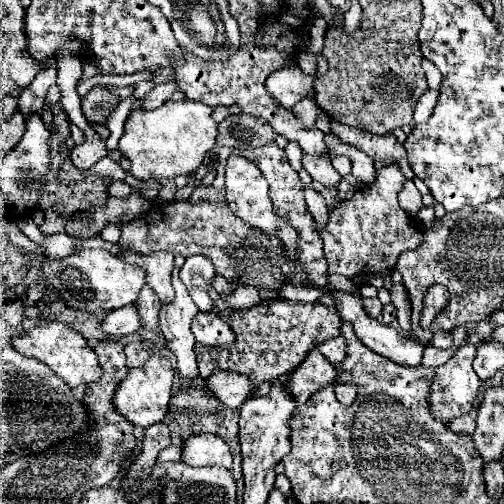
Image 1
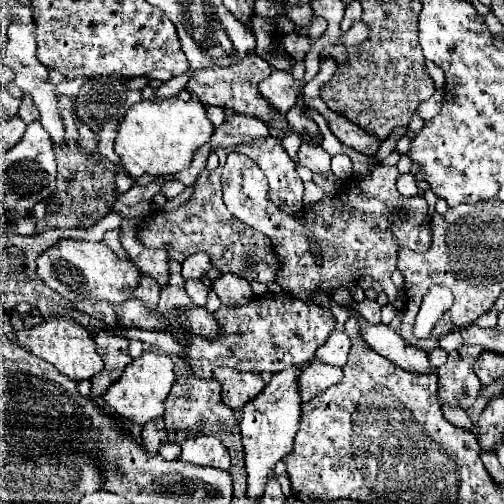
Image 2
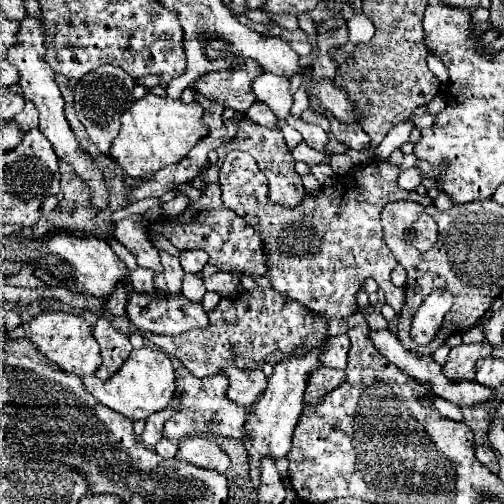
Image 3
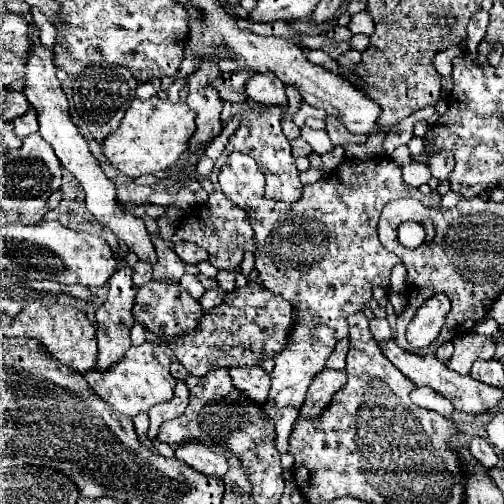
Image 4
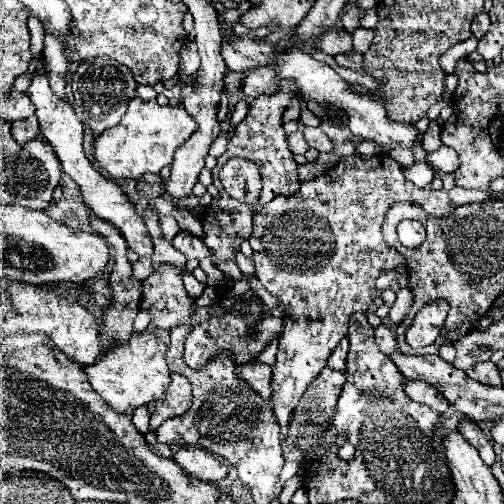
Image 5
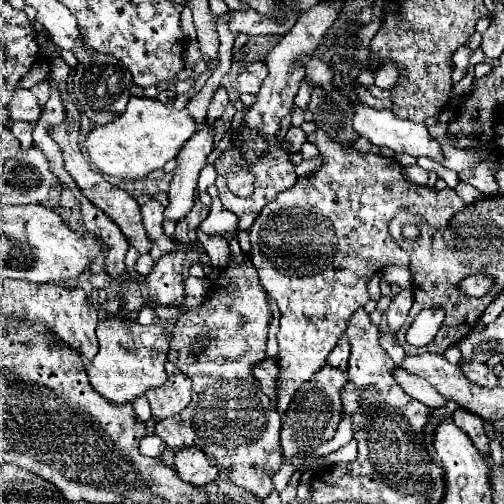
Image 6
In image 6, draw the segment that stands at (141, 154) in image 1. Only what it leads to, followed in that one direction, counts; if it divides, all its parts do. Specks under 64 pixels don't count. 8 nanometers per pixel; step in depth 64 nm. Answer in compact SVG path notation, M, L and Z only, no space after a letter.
M132 96L126 110L116 114L112 122L94 126L84 140L90 160L94 166L118 180L140 180L156 168L162 168L168 160L176 158L180 148L188 142L194 132L194 118L190 112L168 108L166 104L150 98Z

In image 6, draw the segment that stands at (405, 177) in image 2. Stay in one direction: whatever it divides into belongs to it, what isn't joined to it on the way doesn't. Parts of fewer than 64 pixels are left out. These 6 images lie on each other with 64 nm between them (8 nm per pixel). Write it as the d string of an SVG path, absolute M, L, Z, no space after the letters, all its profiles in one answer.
M418 164L406 168L404 174L406 174L406 178L408 178L410 182L414 182L414 184L420 184L420 186L426 186L426 184L428 184L428 172L426 172L424 168L420 168Z

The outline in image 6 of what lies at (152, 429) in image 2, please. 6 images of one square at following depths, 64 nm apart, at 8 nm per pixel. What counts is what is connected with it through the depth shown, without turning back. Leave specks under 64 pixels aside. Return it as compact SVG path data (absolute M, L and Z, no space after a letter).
M166 362L166 374L168 374L168 382L164 386L154 388L152 392L146 392L146 398L152 406L152 414L156 416L156 420L174 416L190 402L192 382L188 380L188 376L184 376L170 362Z

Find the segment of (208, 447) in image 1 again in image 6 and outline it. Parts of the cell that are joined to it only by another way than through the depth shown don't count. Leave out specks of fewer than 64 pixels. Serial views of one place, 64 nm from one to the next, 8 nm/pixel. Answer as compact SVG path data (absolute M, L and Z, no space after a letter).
M182 448L176 452L174 466L178 476L194 486L204 486L218 476L218 468L208 462L206 454L200 452L200 448Z

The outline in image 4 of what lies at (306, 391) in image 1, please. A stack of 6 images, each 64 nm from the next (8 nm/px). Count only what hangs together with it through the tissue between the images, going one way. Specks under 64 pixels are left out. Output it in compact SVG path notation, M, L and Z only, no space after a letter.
M324 368L324 372L320 372L320 376L316 376L316 380L312 380L312 384L306 392L306 400L300 408L300 414L302 416L320 416L320 412L324 412L324 408L328 408L328 404L332 402L332 396L344 384L346 384L346 372Z

